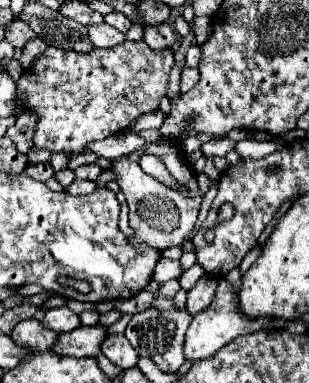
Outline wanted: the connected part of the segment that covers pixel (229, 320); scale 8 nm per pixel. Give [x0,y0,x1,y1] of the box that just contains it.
[184,278,270,362]

